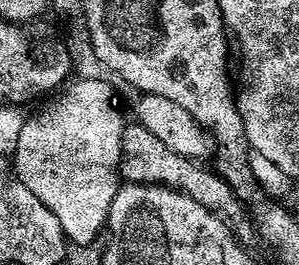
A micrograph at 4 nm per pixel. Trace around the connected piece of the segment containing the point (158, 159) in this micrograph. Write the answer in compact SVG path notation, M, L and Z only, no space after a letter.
M136 122L126 123L121 135L121 162L119 176L122 181L130 184L164 184L186 192L192 200L198 200L203 207L220 214L231 225L238 241L254 239L255 229L252 219L243 211L242 201L238 200L233 187L217 175L216 171L209 172L200 163L187 160L167 150L151 130Z

